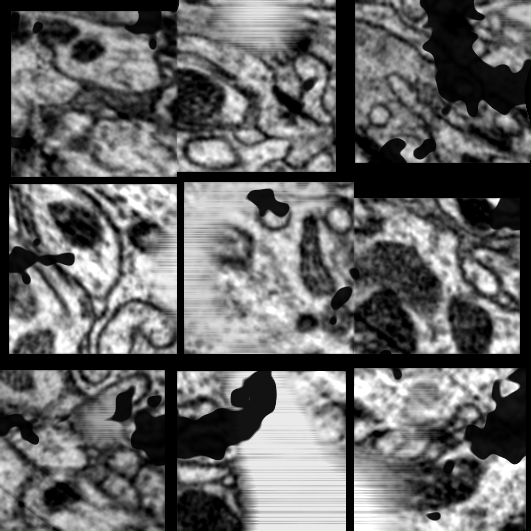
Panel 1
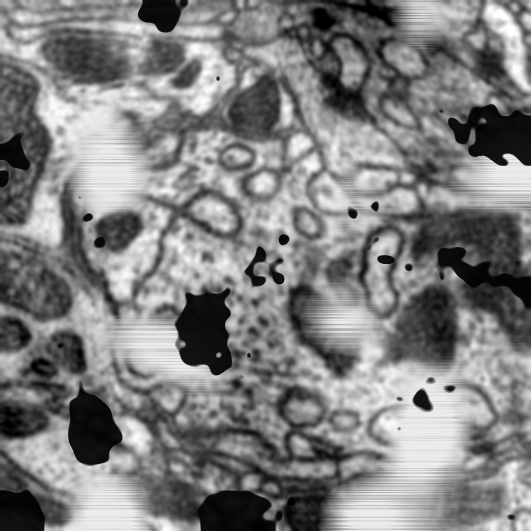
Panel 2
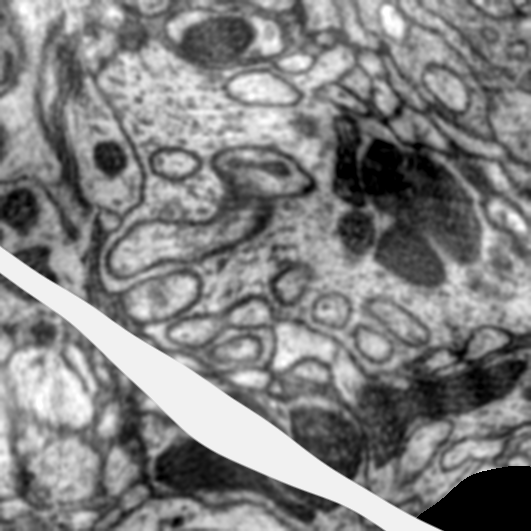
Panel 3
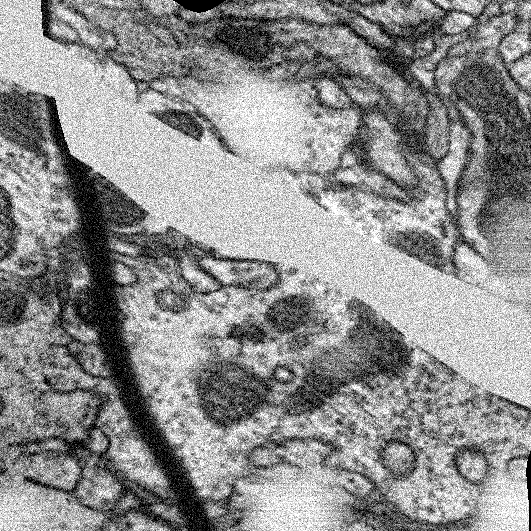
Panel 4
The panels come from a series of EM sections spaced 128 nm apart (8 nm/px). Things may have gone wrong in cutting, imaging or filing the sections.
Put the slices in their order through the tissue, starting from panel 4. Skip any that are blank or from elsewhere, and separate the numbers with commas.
4, 2, 1, 3

